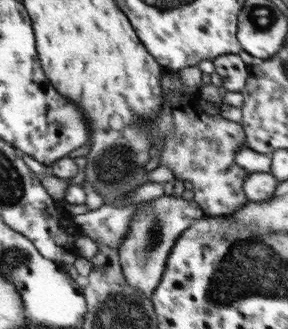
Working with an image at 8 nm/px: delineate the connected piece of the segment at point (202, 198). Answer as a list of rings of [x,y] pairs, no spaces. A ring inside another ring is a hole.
[[[197,65],[183,68],[179,71],[169,70],[169,76],[173,76],[179,87],[170,94],[162,95],[162,108],[156,120],[150,122],[150,126],[145,126],[139,129],[145,129],[152,140],[151,158],[158,156],[159,165],[166,166],[174,175],[175,179],[188,180],[191,182],[193,200],[195,204],[204,212],[205,216],[228,215],[237,207],[242,207],[248,202],[249,198],[245,195],[243,182],[249,172],[243,169],[241,165],[235,163],[236,153],[239,148],[246,146],[245,132],[240,123],[235,123],[224,119],[219,113],[207,112],[205,108],[198,102],[198,93],[201,83],[201,70]],[[165,137],[165,141],[161,144],[159,153],[153,148],[155,140]]]

